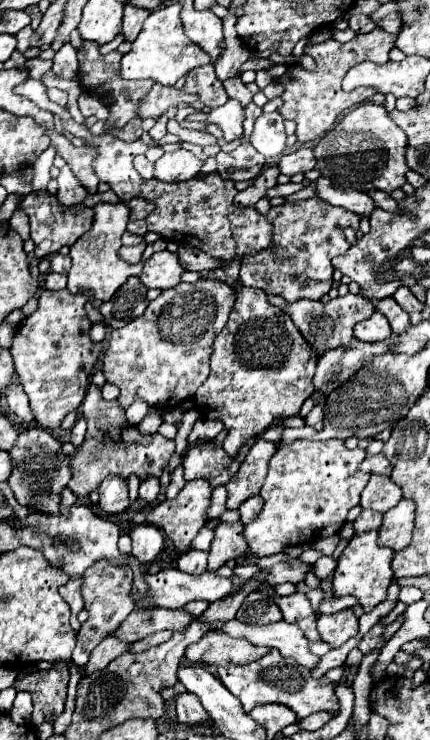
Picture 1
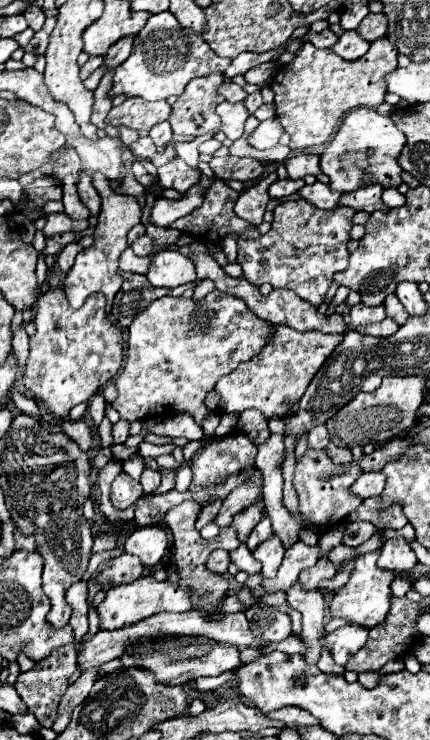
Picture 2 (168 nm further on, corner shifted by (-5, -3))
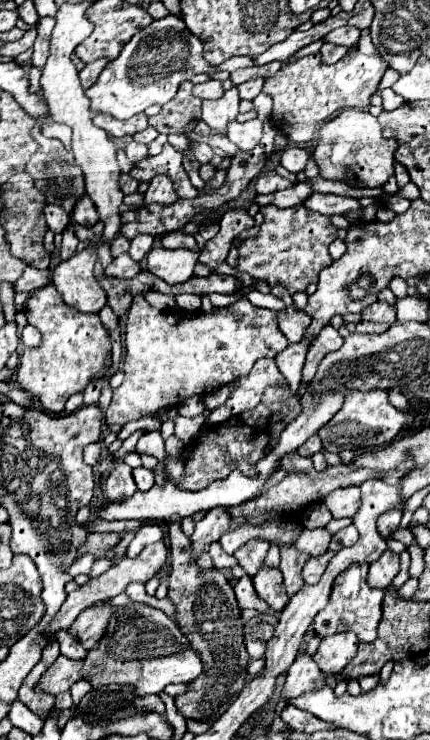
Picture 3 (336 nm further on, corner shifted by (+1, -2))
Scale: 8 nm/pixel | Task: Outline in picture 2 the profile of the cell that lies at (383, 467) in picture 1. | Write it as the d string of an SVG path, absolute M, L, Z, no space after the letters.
M363 472L353 484L353 492L357 492L357 496L361 496L361 498L377 496L383 492L383 488L385 488L383 472Z

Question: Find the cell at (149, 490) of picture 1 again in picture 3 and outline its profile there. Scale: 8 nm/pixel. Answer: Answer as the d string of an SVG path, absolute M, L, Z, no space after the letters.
M137 467L133 469L133 477L135 477L135 483L137 483L137 489L139 491L147 491L155 485L155 479L153 479L153 471L145 469L145 467Z

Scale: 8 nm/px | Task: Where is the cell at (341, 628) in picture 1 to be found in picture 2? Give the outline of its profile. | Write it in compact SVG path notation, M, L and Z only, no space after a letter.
M347 624L327 634L325 640L327 640L327 648L333 654L333 660L343 666L367 642L367 634L369 630L357 624Z

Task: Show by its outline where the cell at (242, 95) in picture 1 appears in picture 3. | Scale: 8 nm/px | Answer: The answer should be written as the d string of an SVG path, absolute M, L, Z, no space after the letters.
M207 81L207 83L201 83L201 85L193 87L193 95L199 97L199 99L215 99L221 93L223 93L221 81Z

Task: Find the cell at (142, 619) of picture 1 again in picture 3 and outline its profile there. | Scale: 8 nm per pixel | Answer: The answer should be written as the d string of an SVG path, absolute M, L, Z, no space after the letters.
M61 655L35 683L35 691L49 693L49 695L59 695L61 691L69 691L71 685L81 679L81 675L79 675L81 665L83 665L83 661L71 663L71 659Z

